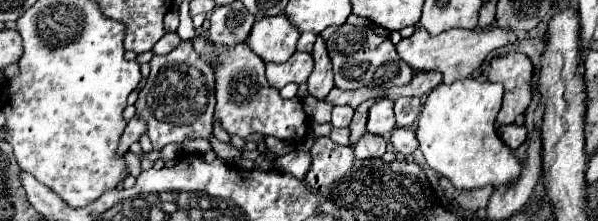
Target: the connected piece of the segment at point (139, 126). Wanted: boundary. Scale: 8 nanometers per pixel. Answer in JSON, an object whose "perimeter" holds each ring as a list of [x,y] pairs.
{"perimeter":[[[133,116],[133,118],[129,120],[125,132],[123,132],[123,140],[121,140],[121,146],[119,146],[121,152],[129,150],[129,146],[141,138],[141,134],[147,134],[147,132],[145,132],[145,120],[141,120],[139,116]]]}

